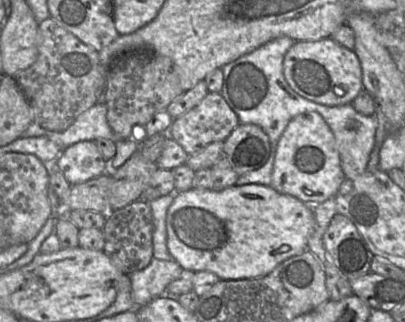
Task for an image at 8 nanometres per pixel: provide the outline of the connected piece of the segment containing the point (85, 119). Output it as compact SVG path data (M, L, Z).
M103 101L97 102L83 112L65 131L48 130L33 122L21 137L46 136L61 149L65 149L80 141L95 141L105 138L114 142L120 139L107 121L107 106Z

